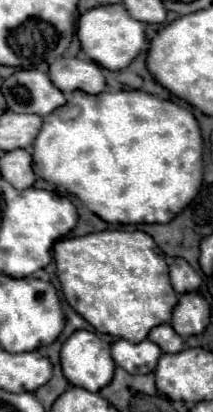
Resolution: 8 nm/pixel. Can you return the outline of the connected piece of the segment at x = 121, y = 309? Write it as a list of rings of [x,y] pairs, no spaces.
[[[107,229],[61,239],[53,247],[53,255],[67,303],[99,333],[141,343],[153,327],[171,321],[177,293],[167,275],[165,255],[147,233]]]

